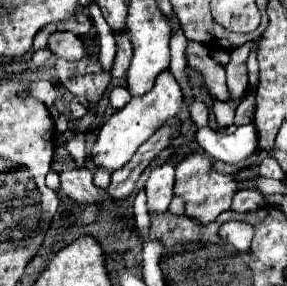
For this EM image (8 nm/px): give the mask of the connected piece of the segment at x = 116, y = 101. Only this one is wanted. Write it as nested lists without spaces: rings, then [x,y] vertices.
[[[112,88],[112,92],[110,92],[110,104],[112,104],[112,108],[114,110],[120,110],[120,108],[124,108],[130,100],[132,100],[132,96],[130,96],[130,92],[126,90],[126,88]]]

